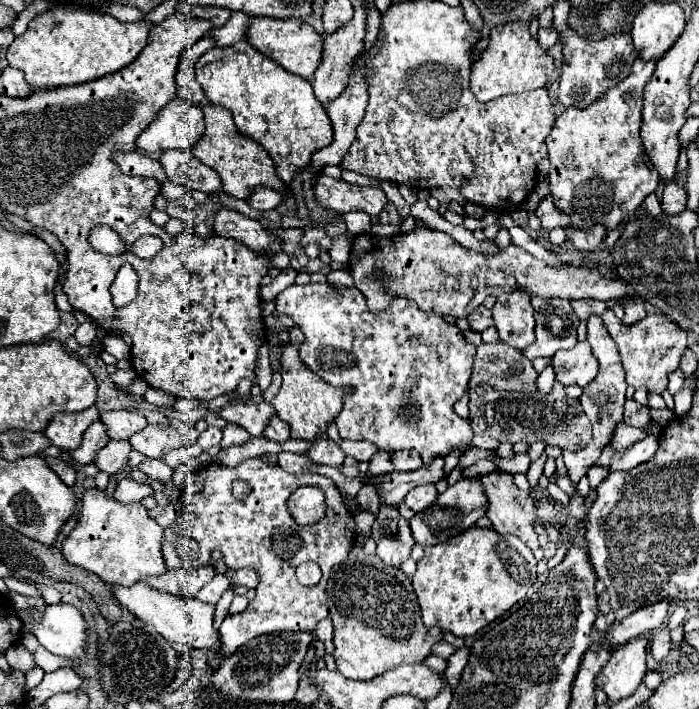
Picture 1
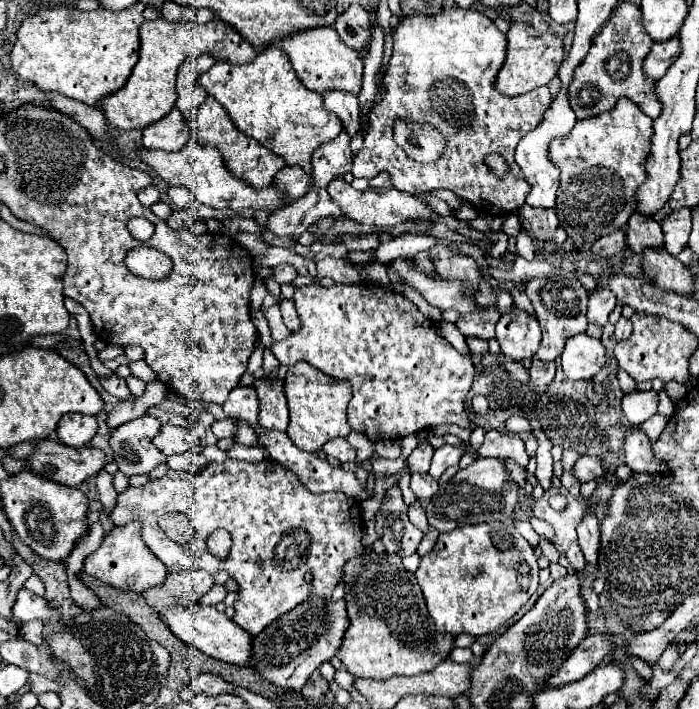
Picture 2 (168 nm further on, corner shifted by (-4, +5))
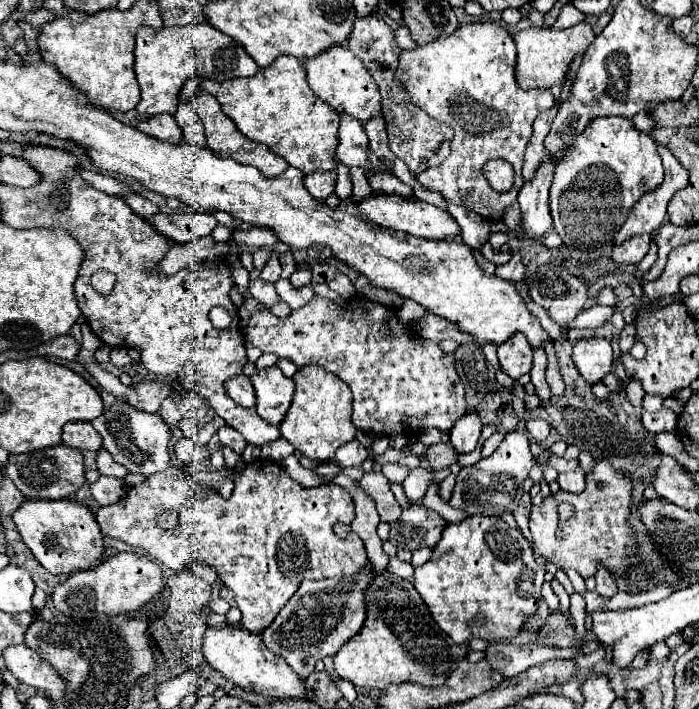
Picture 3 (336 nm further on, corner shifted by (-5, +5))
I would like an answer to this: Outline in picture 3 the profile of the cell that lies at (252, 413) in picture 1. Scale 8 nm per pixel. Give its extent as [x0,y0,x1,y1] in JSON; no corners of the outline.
[227,375,255,407]

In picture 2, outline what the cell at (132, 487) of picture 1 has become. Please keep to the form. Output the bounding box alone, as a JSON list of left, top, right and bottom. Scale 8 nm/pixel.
[110,459,364,635]

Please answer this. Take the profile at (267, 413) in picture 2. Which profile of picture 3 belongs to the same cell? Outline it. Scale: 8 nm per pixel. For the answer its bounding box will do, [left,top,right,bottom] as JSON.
[251,365,295,425]

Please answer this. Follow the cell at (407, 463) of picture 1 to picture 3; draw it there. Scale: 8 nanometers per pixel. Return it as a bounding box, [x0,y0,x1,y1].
[427,443,457,471]

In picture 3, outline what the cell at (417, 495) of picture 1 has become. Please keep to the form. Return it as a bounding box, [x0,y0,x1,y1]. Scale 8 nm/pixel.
[403,467,439,503]

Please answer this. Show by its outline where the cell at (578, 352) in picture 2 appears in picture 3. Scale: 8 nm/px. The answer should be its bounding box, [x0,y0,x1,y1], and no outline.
[573,339,613,385]

